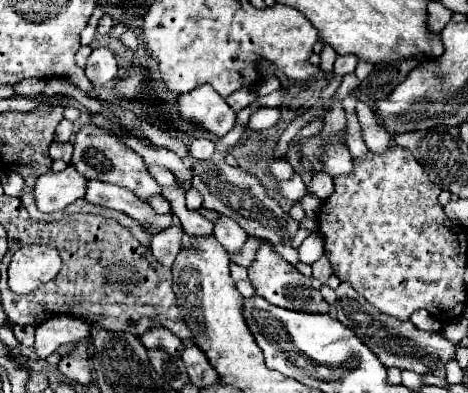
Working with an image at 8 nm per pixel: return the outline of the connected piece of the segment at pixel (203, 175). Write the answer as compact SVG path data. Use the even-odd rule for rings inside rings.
M235 125L221 141L217 141L217 153L211 159L201 161L193 167L193 187L201 193L205 209L213 209L225 213L227 217L233 217L253 237L265 239L273 245L291 245L295 233L299 231L299 221L291 219L289 213L283 211L279 201L267 193L267 189L255 175L241 173L239 167L229 167L223 163L225 151L241 139L245 129L247 125Z

